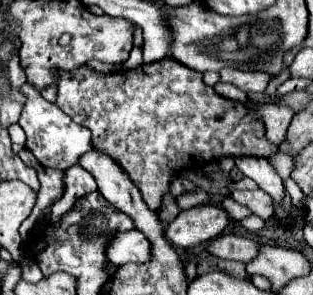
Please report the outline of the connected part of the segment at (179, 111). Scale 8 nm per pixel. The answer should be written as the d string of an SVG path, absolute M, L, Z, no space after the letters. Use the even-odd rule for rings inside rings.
M167 56L159 62L141 64L133 70L99 74L89 66L81 66L77 70L61 72L59 76L59 108L69 114L77 124L91 130L93 148L107 152L137 184L143 194L145 204L155 212L161 206L165 192L169 192L169 184L173 178L191 167L196 170L225 156L263 156L269 158L277 152L277 146L265 138L265 126L257 120L249 110L245 110L243 102L227 100L219 96L211 86L205 86L201 74Z

